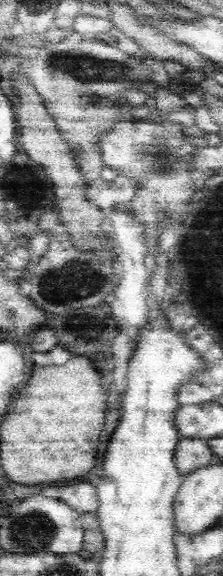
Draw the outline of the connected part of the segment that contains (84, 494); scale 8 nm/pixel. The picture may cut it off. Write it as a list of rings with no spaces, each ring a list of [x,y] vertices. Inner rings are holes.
[[[91,482],[75,483],[65,487],[43,487],[41,493],[60,499],[80,514],[95,512],[98,508],[96,485]]]

